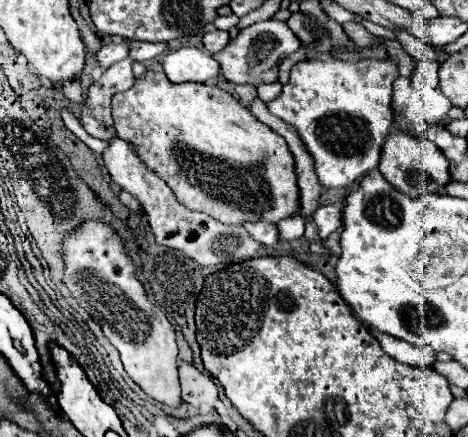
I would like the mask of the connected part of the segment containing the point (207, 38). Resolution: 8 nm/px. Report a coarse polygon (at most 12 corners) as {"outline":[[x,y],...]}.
{"outline":[[210,30],[204,34],[204,48],[210,54],[228,44],[228,32]]}

